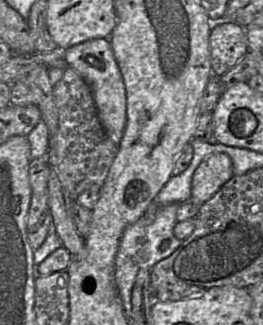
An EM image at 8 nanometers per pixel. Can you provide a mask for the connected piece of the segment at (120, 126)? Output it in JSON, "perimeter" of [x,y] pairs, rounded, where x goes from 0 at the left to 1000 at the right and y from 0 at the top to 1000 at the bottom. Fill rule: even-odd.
{"perimeter":[[[342,120],[240,154],[236,166],[251,203],[293,218],[335,255],[399,409],[452,446],[483,378],[479,274],[414,120]]]}

